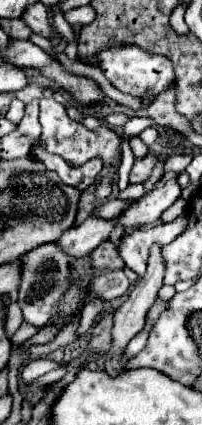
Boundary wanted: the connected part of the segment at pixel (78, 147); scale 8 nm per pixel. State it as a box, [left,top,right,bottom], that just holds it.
[40,98,122,172]

